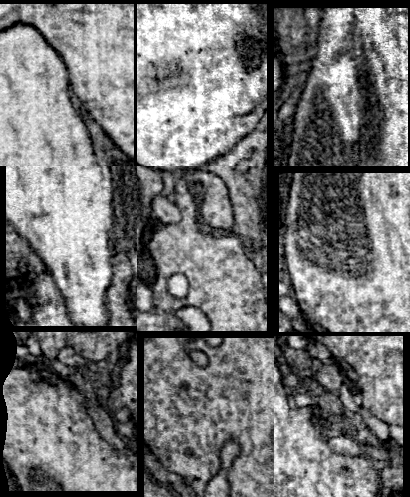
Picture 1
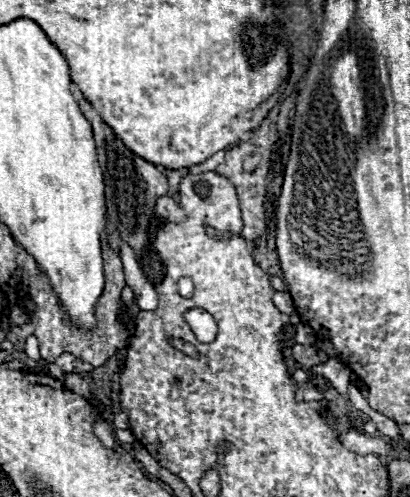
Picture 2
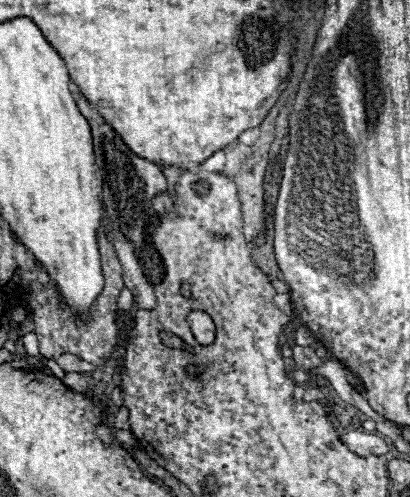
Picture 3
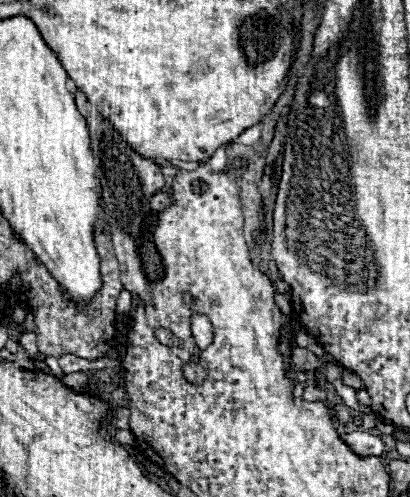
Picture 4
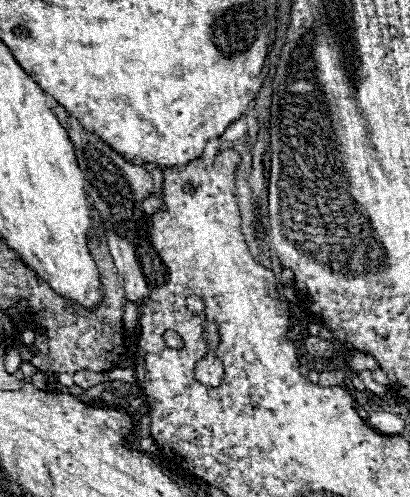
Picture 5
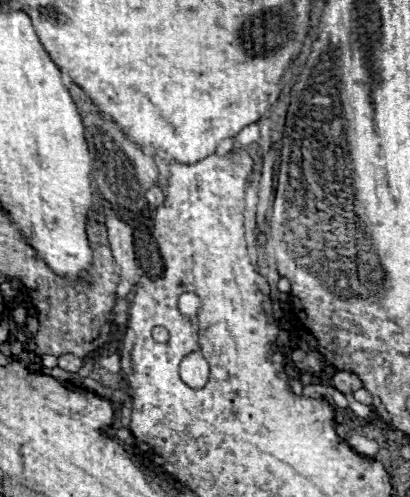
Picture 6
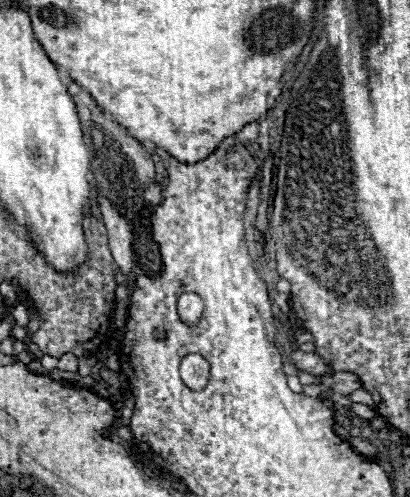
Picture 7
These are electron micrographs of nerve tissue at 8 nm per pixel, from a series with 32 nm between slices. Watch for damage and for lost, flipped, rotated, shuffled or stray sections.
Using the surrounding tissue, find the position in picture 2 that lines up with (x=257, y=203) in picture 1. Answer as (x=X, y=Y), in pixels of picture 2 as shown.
(x=264, y=204)

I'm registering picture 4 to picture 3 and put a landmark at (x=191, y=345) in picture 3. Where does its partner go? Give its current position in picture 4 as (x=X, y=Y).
(x=191, y=345)

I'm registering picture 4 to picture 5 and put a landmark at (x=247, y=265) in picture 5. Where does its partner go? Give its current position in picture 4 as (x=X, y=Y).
(x=245, y=270)

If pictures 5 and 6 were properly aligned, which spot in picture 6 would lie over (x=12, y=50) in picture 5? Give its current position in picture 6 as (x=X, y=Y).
(x=38, y=28)

